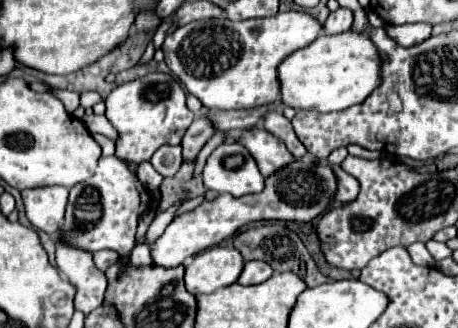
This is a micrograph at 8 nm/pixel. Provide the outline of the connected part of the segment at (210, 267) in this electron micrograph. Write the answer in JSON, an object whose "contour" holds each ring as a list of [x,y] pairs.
{"contour":[[[213,246],[213,248],[203,250],[201,254],[195,254],[193,258],[189,258],[185,262],[185,288],[193,296],[211,294],[217,288],[233,284],[239,278],[241,270],[243,270],[243,258],[241,258],[241,254],[237,254],[235,248],[231,248],[231,246]]]}

